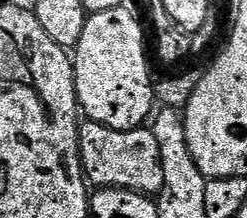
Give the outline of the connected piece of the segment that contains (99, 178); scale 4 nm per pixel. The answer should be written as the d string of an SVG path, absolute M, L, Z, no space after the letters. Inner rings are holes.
M96 120L79 125L79 153L86 177L99 188L128 188L134 192L162 193L165 170L162 169L161 147L152 129L147 126L129 130L113 130Z

